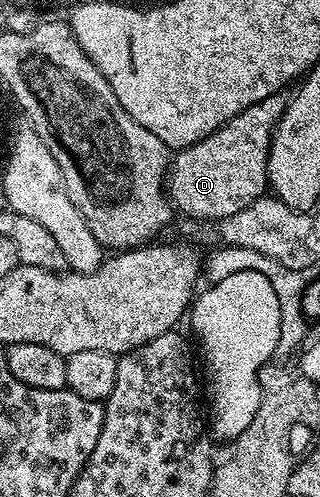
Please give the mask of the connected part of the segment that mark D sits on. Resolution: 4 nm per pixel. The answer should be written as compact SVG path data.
M282 92L268 96L244 108L244 112L232 116L232 120L212 132L203 142L186 146L173 155L168 171L168 197L179 215L187 214L190 218L214 224L228 216L236 216L236 212L248 208L248 204L267 193L266 157L270 154L270 141L273 140L274 130L286 110L287 101L287 95Z

